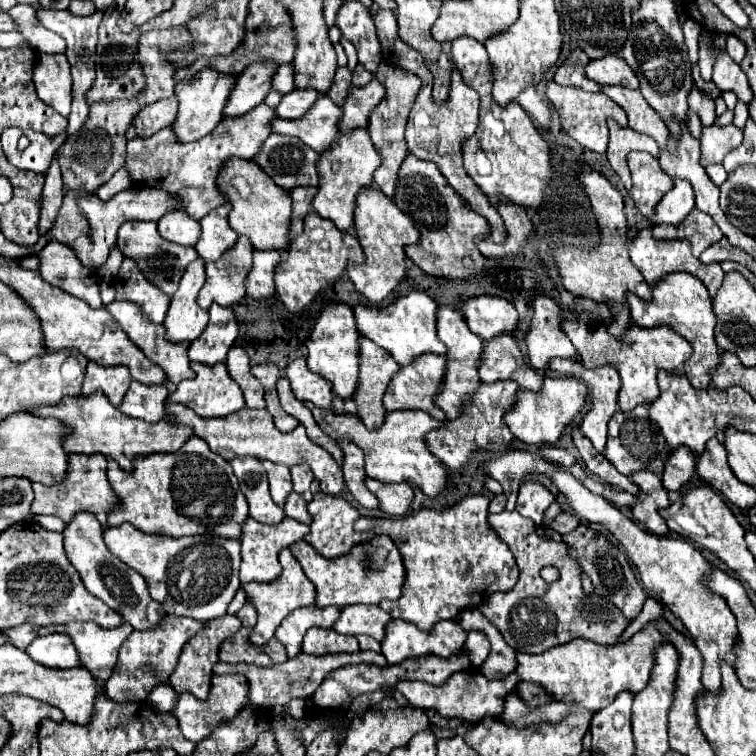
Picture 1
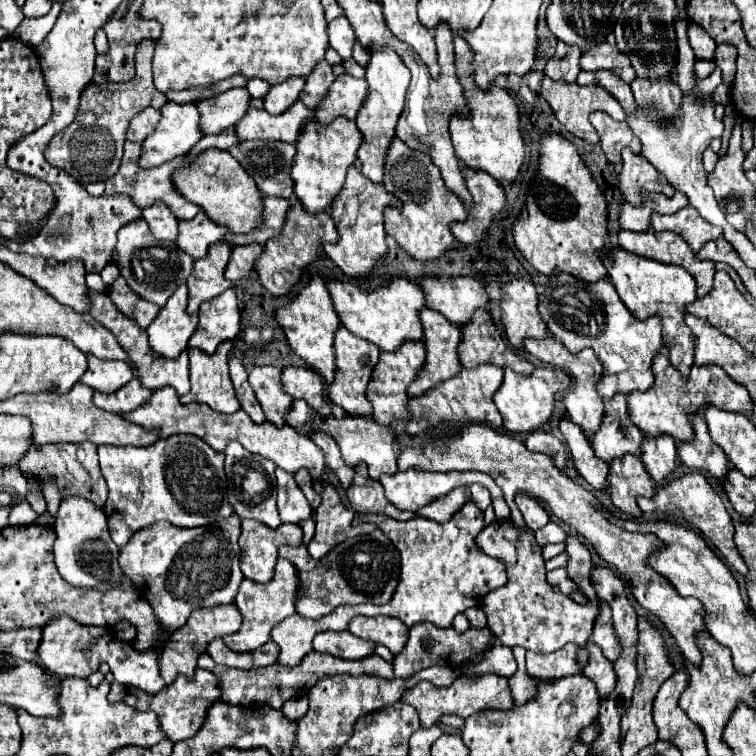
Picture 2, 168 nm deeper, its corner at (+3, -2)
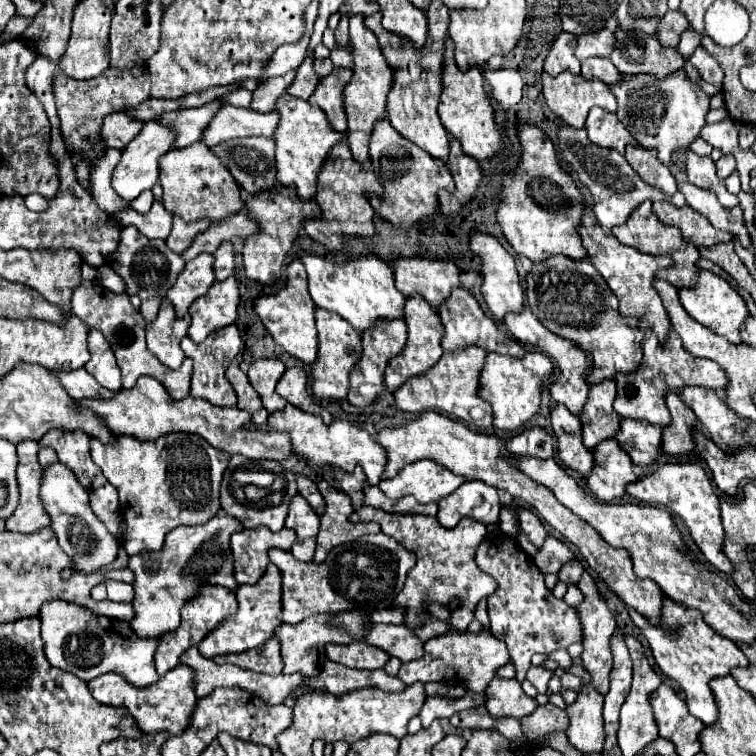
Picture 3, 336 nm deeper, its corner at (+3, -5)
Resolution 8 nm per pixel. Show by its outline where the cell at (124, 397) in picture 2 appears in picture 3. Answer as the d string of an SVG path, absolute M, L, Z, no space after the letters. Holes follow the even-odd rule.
M83 367L73 373L53 373L73 399L109 399L115 391L103 389Z

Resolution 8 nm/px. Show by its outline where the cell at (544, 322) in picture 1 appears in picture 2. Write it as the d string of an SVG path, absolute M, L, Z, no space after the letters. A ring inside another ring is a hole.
M511 280L503 288L503 326L511 346L523 350L525 338L547 338L547 326L537 310L537 290L531 282Z

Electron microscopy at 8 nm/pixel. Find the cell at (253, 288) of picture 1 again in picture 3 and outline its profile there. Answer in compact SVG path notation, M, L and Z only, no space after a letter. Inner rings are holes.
M223 241L219 249L213 253L215 263L213 263L213 273L217 281L225 281L229 275L235 271L235 249L231 241Z

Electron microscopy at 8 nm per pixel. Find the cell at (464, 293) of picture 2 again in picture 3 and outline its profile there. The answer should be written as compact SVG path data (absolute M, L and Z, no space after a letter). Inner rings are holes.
M411 257L411 259L395 259L391 261L395 285L411 297L413 293L421 293L431 307L439 307L449 293L459 287L459 269L445 259L427 259L427 257Z

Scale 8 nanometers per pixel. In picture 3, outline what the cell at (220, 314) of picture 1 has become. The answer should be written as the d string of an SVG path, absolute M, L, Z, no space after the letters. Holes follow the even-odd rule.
M235 277L215 281L209 287L209 293L193 301L193 305L189 307L191 325L187 329L187 335L195 343L205 341L209 333L237 321L237 307L239 307L239 289Z

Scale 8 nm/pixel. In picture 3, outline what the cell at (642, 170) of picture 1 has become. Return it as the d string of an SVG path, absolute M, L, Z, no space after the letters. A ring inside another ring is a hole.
M629 145L629 149L625 149L625 157L645 183L657 185L668 197L678 190L671 171L661 161L657 161L657 153L653 153L653 149L641 149Z

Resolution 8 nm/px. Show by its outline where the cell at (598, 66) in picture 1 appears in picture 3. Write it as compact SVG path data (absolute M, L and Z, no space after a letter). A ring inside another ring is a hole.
M601 29L601 33L585 33L577 37L575 55L579 61L589 57L609 57L615 47L615 35L611 29Z

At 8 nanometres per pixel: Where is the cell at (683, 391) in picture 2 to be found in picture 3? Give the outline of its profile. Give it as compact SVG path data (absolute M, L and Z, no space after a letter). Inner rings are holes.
M671 333L663 343L655 337L649 335L643 341L643 361L633 373L617 373L615 375L615 385L617 385L617 397L615 397L615 411L621 417L627 419L647 419L653 425L669 425L671 415L665 405L665 393L671 389L681 389L685 385L701 385L701 387L711 387L711 389L725 389L727 379L723 369L709 361L709 359L697 359L691 353L685 351L681 345L681 339Z

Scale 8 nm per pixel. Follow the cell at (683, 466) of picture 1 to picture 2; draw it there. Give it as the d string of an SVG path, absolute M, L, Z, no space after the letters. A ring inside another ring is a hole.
M671 436L645 438L641 446L641 460L655 482L665 480L677 468L677 444Z

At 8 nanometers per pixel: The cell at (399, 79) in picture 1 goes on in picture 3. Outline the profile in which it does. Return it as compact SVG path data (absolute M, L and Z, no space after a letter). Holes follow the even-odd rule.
M351 15L349 21L349 33L351 33L351 57L353 57L353 77L343 89L343 107L347 113L347 143L351 147L353 157L363 167L369 167L369 135L373 131L375 121L387 117L385 113L385 101L387 93L393 83L393 69L385 63L385 57L381 55L377 37L373 35L371 29L363 25L363 15Z

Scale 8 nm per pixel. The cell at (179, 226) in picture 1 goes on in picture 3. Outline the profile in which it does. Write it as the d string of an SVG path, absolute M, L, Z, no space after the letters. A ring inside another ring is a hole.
M155 201L149 213L141 215L133 209L123 209L121 213L113 215L115 221L121 221L121 227L133 225L149 239L165 239L171 233L171 219L173 215L163 207L161 201Z

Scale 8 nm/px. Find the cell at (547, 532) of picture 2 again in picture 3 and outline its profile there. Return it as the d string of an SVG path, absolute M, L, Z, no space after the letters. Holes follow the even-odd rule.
M547 537L543 547L533 557L533 561L541 569L541 573L559 573L559 569L565 563L569 563L571 559L575 559L573 551L555 537Z

